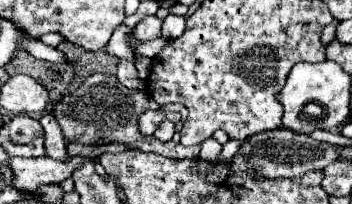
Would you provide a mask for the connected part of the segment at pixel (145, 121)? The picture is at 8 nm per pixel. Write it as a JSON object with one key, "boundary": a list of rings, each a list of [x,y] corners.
{"boundary":[[[146,110],[144,114],[140,114],[140,120],[138,120],[138,124],[140,124],[140,132],[142,132],[144,136],[154,134],[154,130],[158,128],[158,124],[160,124],[162,120],[180,122],[180,114],[176,114],[176,112],[168,112],[168,114],[164,114],[164,112],[160,112],[160,110]]]}

